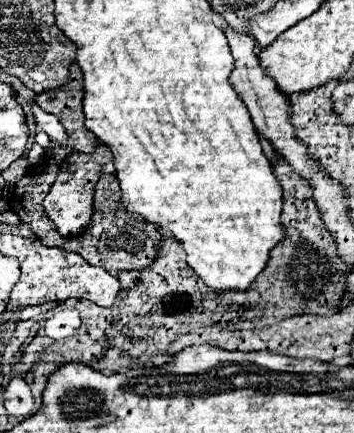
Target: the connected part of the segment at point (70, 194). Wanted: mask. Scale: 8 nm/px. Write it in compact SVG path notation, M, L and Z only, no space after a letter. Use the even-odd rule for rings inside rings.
M97 144L95 148L97 152L93 154L69 154L61 166L59 166L59 174L49 190L49 194L43 200L43 208L47 212L47 216L55 222L57 232L61 236L73 238L85 232L87 224L91 224L93 218L93 196L95 196L95 184L101 176L101 164L107 162L107 146L105 144Z

